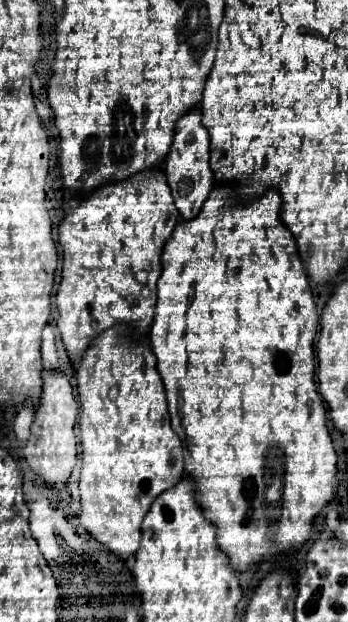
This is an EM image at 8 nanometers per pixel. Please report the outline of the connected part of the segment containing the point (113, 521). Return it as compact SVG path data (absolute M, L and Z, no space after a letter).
M115 325L111 329L107 329L103 335L99 335L95 339L95 343L85 351L79 369L77 369L77 391L79 391L79 403L81 403L81 413L79 413L79 431L81 431L81 447L83 447L83 455L81 455L81 479L79 479L79 493L81 493L81 515L79 521L83 525L83 529L87 529L99 543L103 543L113 555L117 555L121 561L127 561L131 555L137 553L139 549L139 541L141 541L141 521L147 515L151 503L165 491L171 489L173 485L177 485L183 477L183 445L181 439L175 435L175 431L171 429L169 423L169 413L167 413L167 401L165 401L165 389L163 389L163 381L155 369L155 355L151 353L149 341L141 339L141 341L133 341L123 333L121 325Z

